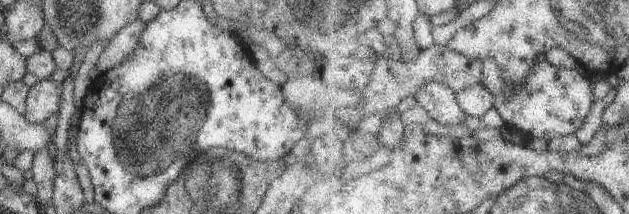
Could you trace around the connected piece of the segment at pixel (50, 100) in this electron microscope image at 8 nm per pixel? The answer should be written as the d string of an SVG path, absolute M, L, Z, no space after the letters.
M50 79L40 80L29 88L24 118L32 124L43 124L53 113L58 113L61 84Z

